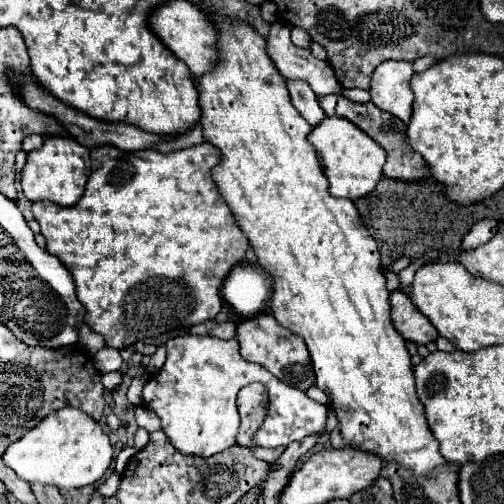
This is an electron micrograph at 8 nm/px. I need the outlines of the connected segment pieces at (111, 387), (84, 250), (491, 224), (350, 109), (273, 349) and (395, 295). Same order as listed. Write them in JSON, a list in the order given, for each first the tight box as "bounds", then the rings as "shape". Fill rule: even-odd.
[{"bounds":[101,371,123,391],"shape":[[[121,371],[105,373],[105,375],[101,377],[101,381],[103,381],[103,387],[105,387],[107,391],[117,391],[119,385],[121,385],[121,381],[123,381],[123,373],[121,373]]]},{"bounds":[33,141,249,349],"shape":[[[207,141],[201,145],[181,149],[181,151],[171,151],[171,153],[157,153],[153,149],[127,153],[127,151],[119,151],[117,147],[105,145],[105,147],[97,147],[91,151],[91,175],[89,175],[83,197],[75,205],[59,207],[59,205],[53,205],[51,201],[35,201],[33,203],[33,215],[35,215],[35,219],[41,227],[41,233],[45,237],[47,251],[51,255],[55,255],[71,271],[75,285],[77,285],[77,297],[85,307],[85,323],[95,333],[103,335],[107,347],[125,349],[129,345],[135,345],[137,341],[143,341],[147,337],[157,337],[157,335],[161,335],[165,331],[173,331],[177,327],[193,327],[197,323],[211,321],[219,313],[219,309],[221,309],[221,285],[223,285],[227,273],[231,271],[231,267],[237,265],[239,261],[243,261],[245,251],[249,247],[249,241],[243,235],[243,231],[239,229],[239,225],[235,223],[229,205],[219,195],[219,189],[217,189],[215,181],[211,179],[209,171],[217,163],[219,163],[219,151],[215,151],[215,147]]]},{"bounds":[461,219,497,251],"shape":[[[493,219],[477,221],[477,223],[469,229],[469,233],[463,237],[461,249],[463,249],[463,251],[469,251],[469,249],[475,249],[475,247],[487,243],[487,241],[495,235],[495,231],[497,231],[497,221],[493,221]]]},{"bounds":[319,95,429,181],"shape":[[[343,95],[319,97],[319,105],[325,111],[325,115],[337,115],[337,117],[343,117],[343,119],[349,119],[351,123],[355,123],[361,131],[365,131],[371,139],[375,139],[387,151],[387,163],[385,163],[385,171],[383,171],[387,177],[403,179],[403,181],[415,181],[415,179],[421,179],[421,177],[429,175],[423,159],[411,147],[407,147],[405,133],[399,131],[399,129],[405,129],[405,123],[399,121],[397,117],[393,117],[389,113],[383,113],[373,103],[353,103]]]},{"bounds":[237,315,315,391],"shape":[[[257,315],[257,317],[245,319],[237,327],[237,341],[241,345],[241,357],[245,361],[263,365],[285,385],[291,385],[301,391],[307,391],[311,385],[315,385],[315,373],[311,367],[311,357],[309,357],[307,345],[303,343],[303,339],[299,339],[299,335],[281,327],[273,319],[273,315]]]},{"bounds":[389,291,439,345],"shape":[[[393,291],[389,303],[391,303],[393,327],[405,341],[413,341],[417,345],[427,345],[429,341],[437,341],[439,337],[437,329],[423,313],[417,311],[409,295],[405,295],[403,291]]]}]

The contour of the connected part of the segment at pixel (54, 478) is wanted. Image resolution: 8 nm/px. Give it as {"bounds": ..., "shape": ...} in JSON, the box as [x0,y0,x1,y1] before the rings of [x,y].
{"bounds":[3,407,113,489],"shape":[[[63,407],[47,415],[23,439],[9,445],[3,455],[5,463],[25,481],[39,481],[59,489],[79,489],[99,483],[113,459],[113,447],[103,427],[87,413],[75,407]]]}

